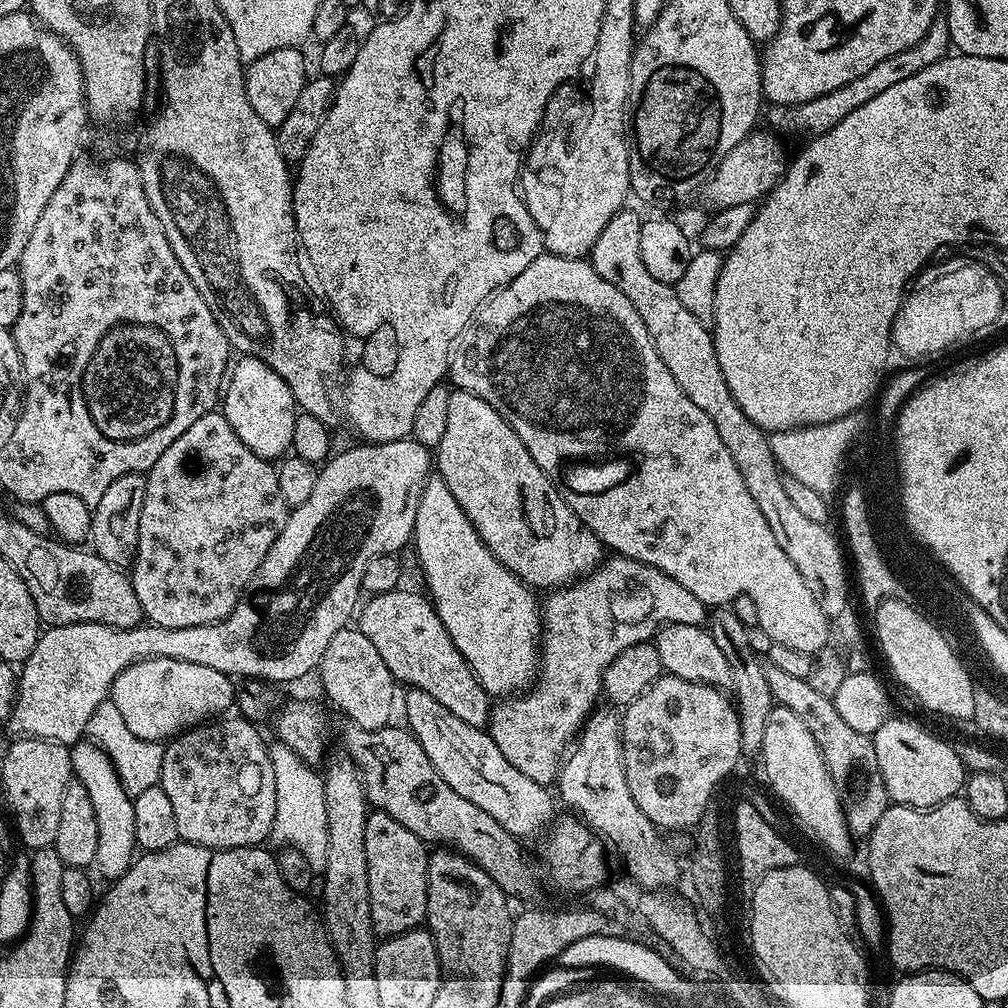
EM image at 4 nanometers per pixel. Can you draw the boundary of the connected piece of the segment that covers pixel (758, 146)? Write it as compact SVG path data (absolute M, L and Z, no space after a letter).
M754 130L749 136L742 138L742 142L738 142L738 146L734 146L734 150L730 150L730 154L717 164L711 173L706 184L706 192L708 188L708 200L713 204L713 209L763 201L784 176L786 156L784 160L784 148L776 137L779 135L772 130L760 131Z

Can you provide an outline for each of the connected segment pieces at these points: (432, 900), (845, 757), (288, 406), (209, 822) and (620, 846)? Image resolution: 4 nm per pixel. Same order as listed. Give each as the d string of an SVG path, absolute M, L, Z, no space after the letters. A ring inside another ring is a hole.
M436 850L428 858L428 919L426 927L432 933L441 969L456 978L469 976L480 984L485 984L493 990L499 989L508 966L508 947L512 937L512 921L514 912L508 909L509 897L482 870L459 852L451 850Z
M771 666L765 667L764 673L766 674L766 682L770 682L770 694L773 701L779 707L789 708L791 712L798 714L798 718L802 718L806 730L810 730L810 734L814 734L814 742L818 742L818 750L822 754L822 758L826 762L826 770L834 782L834 790L838 790L838 798L844 811L846 826L851 830L853 837L868 837L874 830L874 826L878 826L878 818L882 818L884 811L890 807L886 784L882 782L882 772L878 770L878 756L874 754L871 735L859 733L848 725L835 709L833 697L828 692L827 694L819 692L812 685L812 682L802 678L794 678L791 674L785 674L783 670Z
M241 355L240 361L233 363L226 387L222 392L222 411L226 422L234 426L234 434L254 450L263 460L275 461L283 457L292 447L294 422L298 415L296 399L290 394L290 386L253 356ZM224 404L224 405L223 405Z
M217 718L211 722L205 722L189 728L172 737L163 745L164 753L162 754L162 774L158 787L166 790L166 798L174 806L174 819L178 825L178 834L180 840L185 844L200 844L204 848L254 848L263 845L271 837L272 827L275 820L275 780L274 768L271 766L271 754L269 745L260 737L260 732L255 723L243 718L228 720L229 718Z
M600 706L575 737L570 751L563 757L558 773L560 796L565 809L583 820L605 845L617 848L624 855L624 868L632 880L637 880L644 890L664 890L680 876L676 860L660 845L661 833L656 825L638 810L638 802L626 786L624 745L620 742L620 716L607 707Z

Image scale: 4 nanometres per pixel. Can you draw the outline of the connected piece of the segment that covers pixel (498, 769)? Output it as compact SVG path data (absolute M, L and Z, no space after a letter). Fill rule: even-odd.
M411 688L405 693L405 698L404 695L402 698L405 725L425 750L431 765L452 790L462 798L469 799L474 806L481 807L490 818L494 818L511 836L517 838L532 836L535 832L543 833L553 823L549 789L510 766L485 729L467 725L425 691Z

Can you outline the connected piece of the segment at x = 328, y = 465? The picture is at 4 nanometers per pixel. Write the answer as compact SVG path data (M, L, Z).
M411 438L395 440L394 442L382 442L381 444L370 444L367 442L356 442L353 448L348 448L345 452L337 451L335 455L324 461L322 467L317 471L314 490L310 493L310 498L302 502L302 506L291 509L288 514L286 526L282 526L282 534L274 538L274 546L262 558L262 566L254 574L254 578L248 583L240 601L234 606L232 613L213 624L206 626L186 626L185 628L167 628L157 624L142 622L137 628L111 628L101 624L58 624L48 626L41 631L37 638L37 645L34 646L33 653L22 663L18 672L18 683L16 685L16 700L13 702L12 712L6 719L6 726L17 737L36 736L39 740L56 740L60 744L69 746L77 743L87 733L90 714L98 710L102 701L109 699L112 691L112 683L132 664L137 664L139 660L149 660L150 658L174 658L178 662L195 662L198 666L211 666L213 670L218 670L222 674L233 678L251 678L263 680L265 682L277 682L276 680L300 680L303 676L308 676L319 669L322 662L322 654L326 654L326 646L330 646L330 638L338 634L338 630L349 627L351 618L357 611L358 605L362 600L362 574L366 566L375 562L380 556L392 556L399 548L409 547L414 530L414 514L418 514L418 498L422 498L424 483L430 475L430 469L434 464L433 453Z

